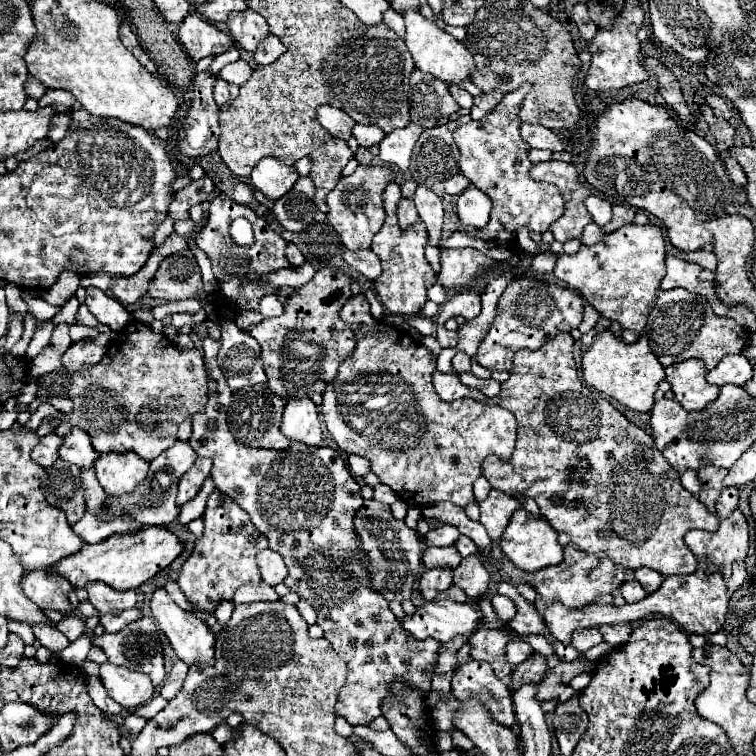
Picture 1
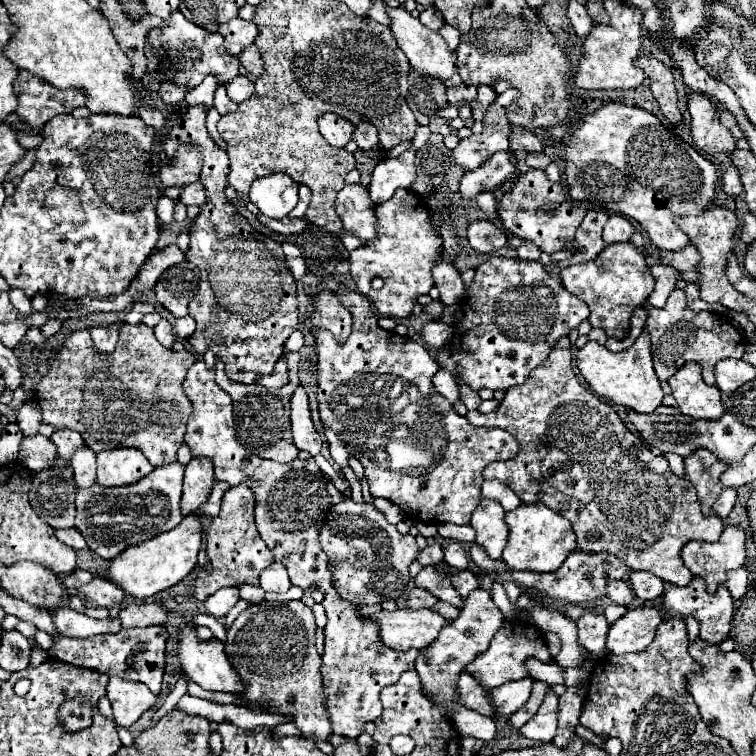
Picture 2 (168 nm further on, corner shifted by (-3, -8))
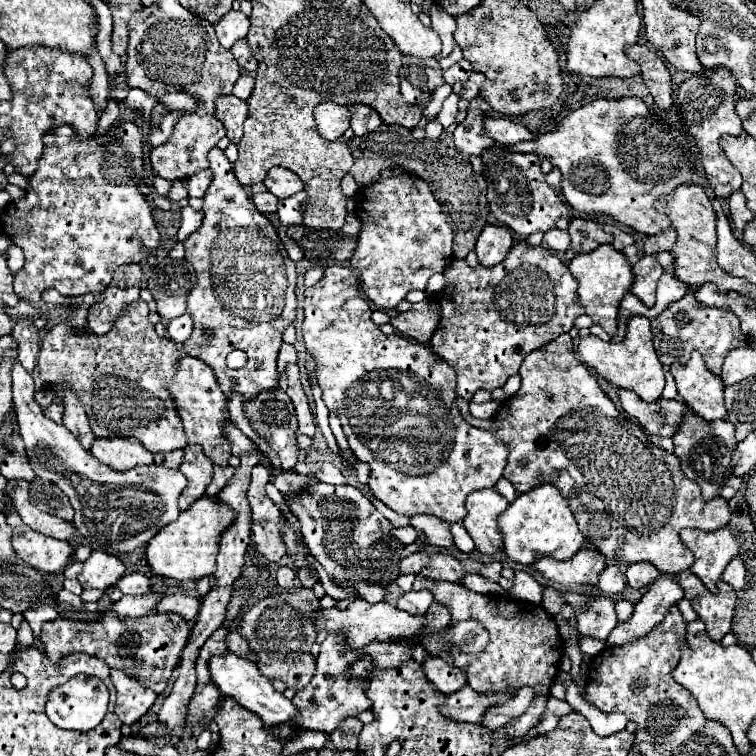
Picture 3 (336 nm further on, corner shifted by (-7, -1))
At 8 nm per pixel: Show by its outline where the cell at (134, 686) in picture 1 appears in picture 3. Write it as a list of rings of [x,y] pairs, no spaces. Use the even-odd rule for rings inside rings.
[[[112,670],[110,674],[114,686],[116,686],[116,716],[132,726],[142,714],[146,714],[150,710],[150,706],[156,700],[156,692],[144,688],[138,684],[138,680],[132,680],[130,676],[126,676],[120,670]]]

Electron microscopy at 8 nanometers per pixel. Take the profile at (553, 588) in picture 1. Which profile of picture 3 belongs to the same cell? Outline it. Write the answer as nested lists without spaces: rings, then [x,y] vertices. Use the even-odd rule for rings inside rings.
[[[582,548],[566,562],[558,562],[552,558],[538,558],[532,566],[548,582],[560,584],[564,588],[576,588],[576,586],[596,586],[608,562],[606,556],[600,554],[598,550]]]

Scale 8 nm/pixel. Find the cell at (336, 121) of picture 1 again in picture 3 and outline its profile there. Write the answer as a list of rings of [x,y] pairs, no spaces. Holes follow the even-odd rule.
[[[324,102],[314,108],[314,118],[318,122],[318,132],[326,140],[338,140],[350,128],[350,112],[346,106],[336,102]]]

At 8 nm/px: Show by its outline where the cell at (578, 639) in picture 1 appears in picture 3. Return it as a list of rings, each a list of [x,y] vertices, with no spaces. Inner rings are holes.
[[[563,592],[568,604],[576,612],[578,630],[582,636],[590,636],[596,640],[606,640],[610,632],[616,628],[616,612],[614,600],[606,596],[586,596],[578,592]]]

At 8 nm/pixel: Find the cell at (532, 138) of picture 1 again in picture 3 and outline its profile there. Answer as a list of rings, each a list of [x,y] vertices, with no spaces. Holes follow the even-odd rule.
[[[486,116],[486,132],[500,144],[504,146],[512,146],[516,142],[522,142],[522,140],[532,140],[534,134],[520,122],[514,122],[506,116],[498,118],[498,116]]]

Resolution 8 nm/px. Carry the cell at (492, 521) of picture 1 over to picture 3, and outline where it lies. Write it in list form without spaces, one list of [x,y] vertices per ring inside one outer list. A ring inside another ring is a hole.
[[[476,490],[466,498],[468,516],[462,520],[462,524],[472,536],[476,550],[484,554],[496,554],[502,548],[498,516],[506,510],[506,506],[508,500],[496,490]]]

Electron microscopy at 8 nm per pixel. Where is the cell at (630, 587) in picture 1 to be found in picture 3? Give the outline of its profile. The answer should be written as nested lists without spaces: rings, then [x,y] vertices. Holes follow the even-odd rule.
[[[610,564],[602,574],[600,574],[600,584],[598,588],[606,594],[620,594],[626,588],[626,580],[624,574],[620,572],[620,568],[616,564]]]

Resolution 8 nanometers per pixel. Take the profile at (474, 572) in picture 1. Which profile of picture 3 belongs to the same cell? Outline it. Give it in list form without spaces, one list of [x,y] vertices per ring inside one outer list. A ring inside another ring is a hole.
[[[436,552],[430,558],[430,566],[424,568],[420,574],[432,578],[432,580],[448,580],[448,582],[460,582],[466,576],[464,564],[460,560],[456,560],[450,554],[442,554]]]

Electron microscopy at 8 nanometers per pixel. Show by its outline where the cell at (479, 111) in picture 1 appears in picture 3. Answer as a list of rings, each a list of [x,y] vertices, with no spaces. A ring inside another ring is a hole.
[[[476,72],[464,82],[464,90],[462,90],[462,94],[460,94],[460,104],[458,104],[462,114],[466,114],[468,104],[480,94],[480,88],[482,88],[484,82],[486,82],[486,76],[484,76],[484,74],[476,74]]]

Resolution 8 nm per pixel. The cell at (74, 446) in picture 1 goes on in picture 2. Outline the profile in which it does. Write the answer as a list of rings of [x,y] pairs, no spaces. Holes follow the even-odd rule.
[[[54,429],[54,433],[50,435],[50,441],[56,443],[58,453],[64,459],[70,459],[72,457],[72,451],[76,451],[76,447],[82,447],[84,445],[82,437],[76,431],[70,431],[70,429]]]

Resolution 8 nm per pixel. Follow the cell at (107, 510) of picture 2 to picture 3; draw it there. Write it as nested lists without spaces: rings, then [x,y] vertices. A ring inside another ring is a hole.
[[[18,358],[12,360],[12,390],[20,434],[32,470],[36,476],[60,486],[60,490],[70,498],[70,504],[76,510],[74,526],[92,548],[110,554],[134,552],[136,548],[146,546],[152,536],[178,518],[178,498],[186,486],[186,476],[178,468],[150,464],[136,466],[128,472],[116,472],[100,464],[90,452],[84,452],[72,432],[44,416],[42,408],[34,400],[34,380],[22,368]]]

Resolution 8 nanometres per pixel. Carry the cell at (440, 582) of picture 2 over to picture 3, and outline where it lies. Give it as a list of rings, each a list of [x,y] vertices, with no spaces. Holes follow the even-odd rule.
[[[420,574],[414,580],[414,590],[422,590],[422,588],[430,590],[434,594],[436,602],[446,604],[450,608],[452,622],[478,618],[490,632],[490,644],[486,646],[484,652],[480,652],[480,654],[452,652],[454,664],[458,668],[464,668],[464,672],[468,674],[468,686],[472,690],[506,692],[512,688],[520,688],[524,684],[532,684],[532,688],[536,692],[536,700],[532,702],[532,708],[528,708],[528,712],[524,712],[524,716],[516,718],[512,724],[506,726],[506,732],[510,738],[526,736],[542,720],[542,714],[544,714],[546,702],[548,702],[550,684],[556,680],[558,664],[564,654],[564,642],[560,640],[554,618],[538,604],[528,604],[528,602],[516,600],[516,598],[504,598],[504,596],[496,598],[496,596],[478,594],[478,592],[468,590],[462,584],[430,580]]]

